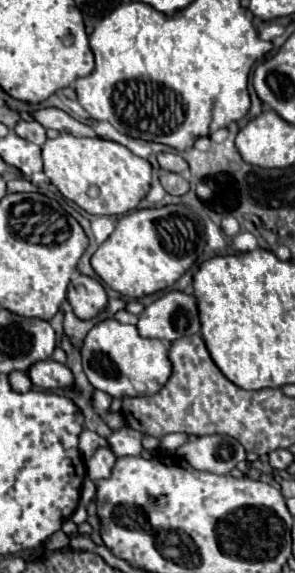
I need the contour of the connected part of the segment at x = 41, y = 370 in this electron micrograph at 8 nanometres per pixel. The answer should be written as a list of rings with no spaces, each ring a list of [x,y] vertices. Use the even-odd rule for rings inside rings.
[[[40,361],[30,369],[28,377],[32,383],[40,389],[72,389],[74,387],[74,375],[72,371],[56,361]]]

